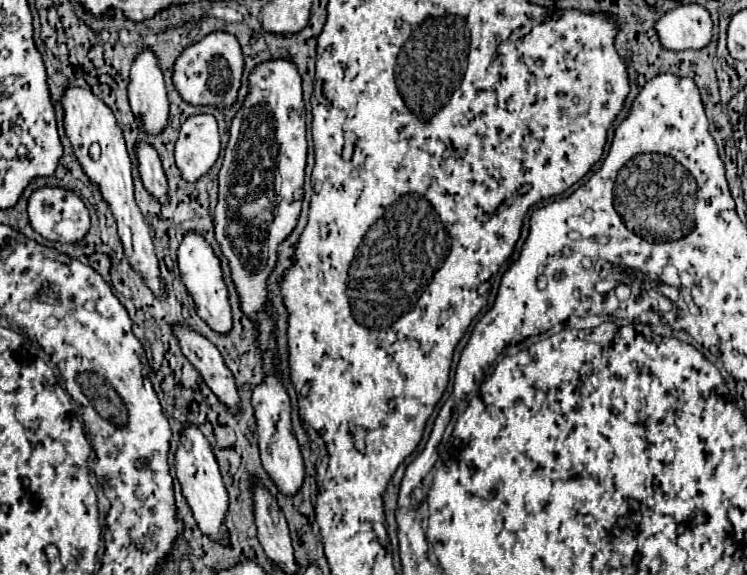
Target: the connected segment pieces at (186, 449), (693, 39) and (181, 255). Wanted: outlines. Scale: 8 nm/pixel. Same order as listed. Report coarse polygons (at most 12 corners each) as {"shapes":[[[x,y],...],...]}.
{"shapes":[[[183,425],[175,471],[199,529],[219,533],[229,501],[213,449]],[[679,5],[655,23],[661,47],[703,49],[713,21],[701,5]],[[185,235],[177,251],[199,317],[219,335],[233,327],[229,293],[209,243]]]}

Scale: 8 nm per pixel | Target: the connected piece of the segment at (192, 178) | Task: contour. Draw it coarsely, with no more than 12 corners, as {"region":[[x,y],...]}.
{"region":[[213,115],[189,117],[175,161],[187,183],[215,165],[221,141]]}

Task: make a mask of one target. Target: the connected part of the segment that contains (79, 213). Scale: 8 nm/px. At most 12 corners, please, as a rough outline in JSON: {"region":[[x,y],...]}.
{"region":[[37,189],[31,227],[45,239],[77,243],[89,211],[69,189]]}

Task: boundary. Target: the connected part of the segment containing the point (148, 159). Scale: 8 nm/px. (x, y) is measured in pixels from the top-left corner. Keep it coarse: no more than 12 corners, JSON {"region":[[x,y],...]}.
{"region":[[137,145],[139,173],[157,203],[169,203],[169,185],[159,155]]}

